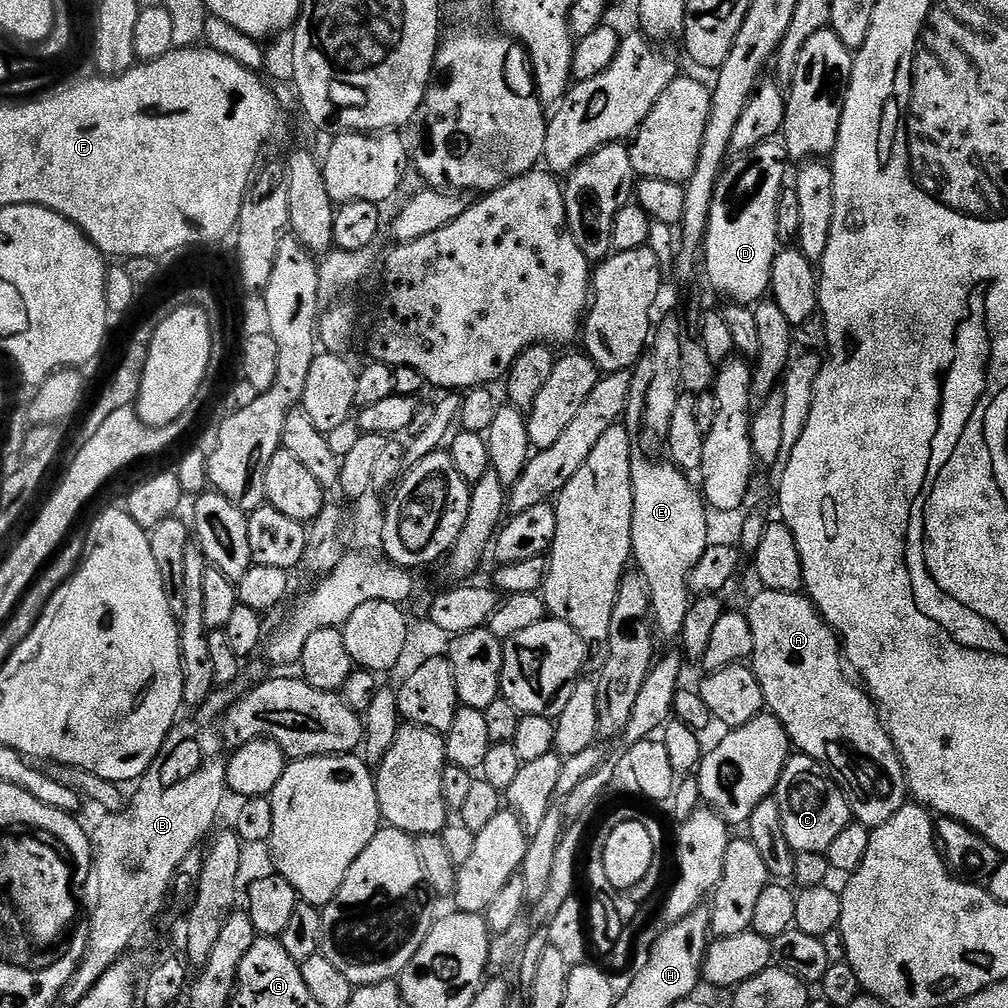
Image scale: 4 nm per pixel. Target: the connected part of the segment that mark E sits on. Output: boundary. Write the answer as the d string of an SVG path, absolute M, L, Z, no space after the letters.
M636 450L630 462L632 483L632 560L643 576L650 602L654 628L661 637L679 637L686 623L686 610L690 610L693 595L688 579L698 566L698 558L708 549L706 501L691 484L689 477L675 464L664 458L653 458L647 451Z

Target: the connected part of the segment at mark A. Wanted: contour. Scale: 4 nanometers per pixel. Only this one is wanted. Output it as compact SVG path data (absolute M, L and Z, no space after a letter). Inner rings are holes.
M800 592L760 593L749 602L746 615L750 630L754 630L754 650L750 667L761 684L764 703L771 715L777 716L788 732L788 739L801 753L814 758L828 769L828 775L844 792L857 824L865 824L871 830L890 822L894 814L906 802L909 795L908 779L904 776L904 764L877 705L871 695L859 683L848 680L844 673L846 660L842 655L842 641L834 629L807 595Z

